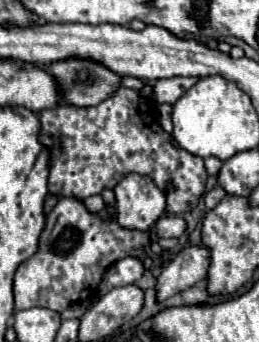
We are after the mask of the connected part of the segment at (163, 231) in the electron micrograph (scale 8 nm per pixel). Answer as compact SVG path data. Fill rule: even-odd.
M175 214L159 218L155 226L157 226L157 236L159 238L179 238L187 228L185 220L181 216L175 216Z

